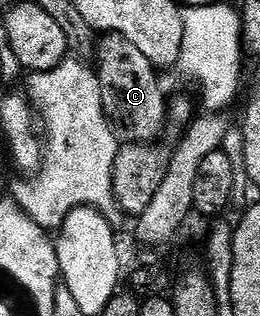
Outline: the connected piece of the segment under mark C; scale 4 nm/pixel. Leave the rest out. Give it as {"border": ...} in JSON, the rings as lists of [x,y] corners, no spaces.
{"border":[[[105,34],[95,44],[95,71],[105,97],[105,114],[118,141],[125,144],[151,144],[167,128],[167,95],[157,81],[158,69],[139,54],[122,36]]]}

